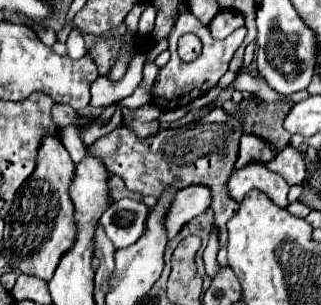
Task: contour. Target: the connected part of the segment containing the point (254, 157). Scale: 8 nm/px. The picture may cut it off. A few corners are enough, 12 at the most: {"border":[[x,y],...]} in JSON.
{"border":[[253,135],[241,137],[237,169],[271,161],[273,149]]}

